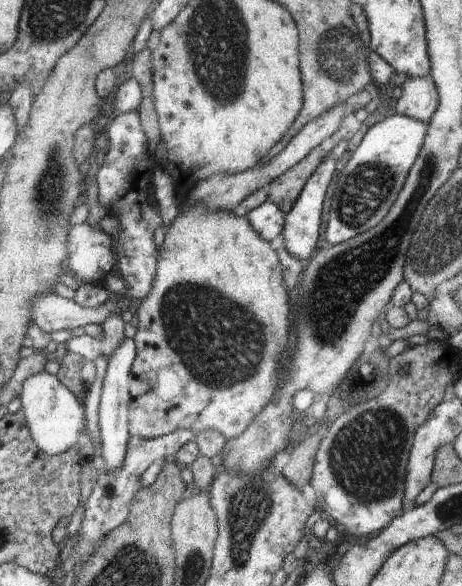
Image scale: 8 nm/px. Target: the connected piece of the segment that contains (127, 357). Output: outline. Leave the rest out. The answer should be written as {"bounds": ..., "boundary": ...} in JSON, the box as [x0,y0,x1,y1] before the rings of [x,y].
{"bounds":[99,338,136,473],"boundary":[[[125,338],[118,350],[110,356],[108,369],[103,379],[99,405],[99,428],[100,442],[102,443],[101,456],[106,462],[105,472],[107,473],[123,464],[128,440],[131,437],[128,429],[128,404],[131,398],[128,382],[136,356],[135,341]]]}

